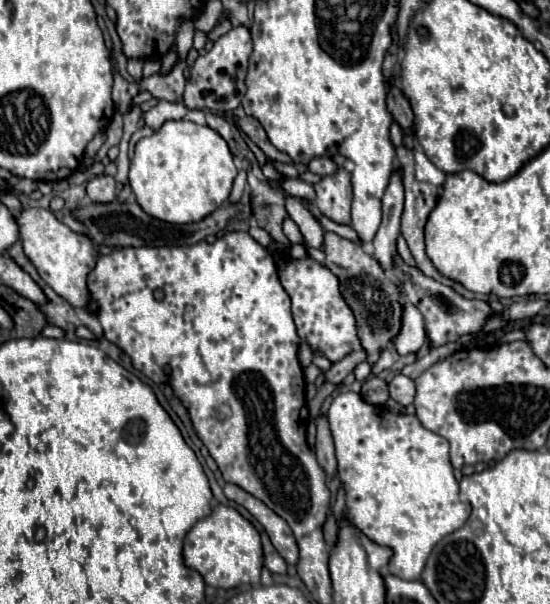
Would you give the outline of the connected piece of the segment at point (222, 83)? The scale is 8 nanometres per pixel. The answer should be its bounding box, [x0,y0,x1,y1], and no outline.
[183,26,251,114]

